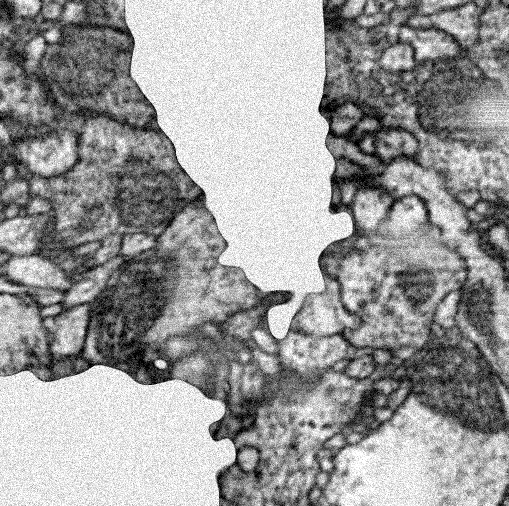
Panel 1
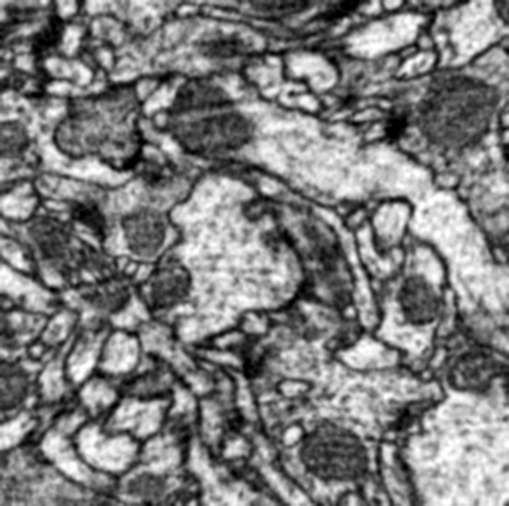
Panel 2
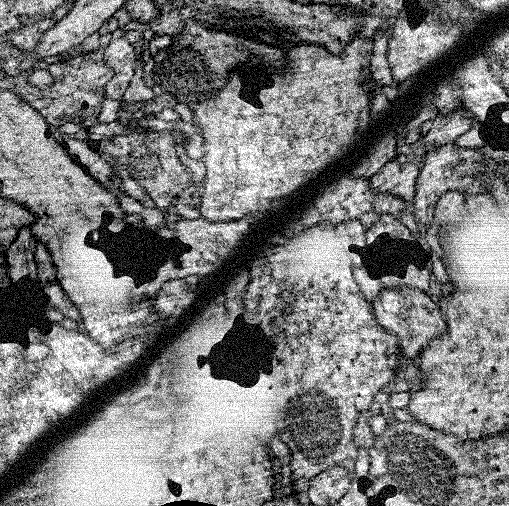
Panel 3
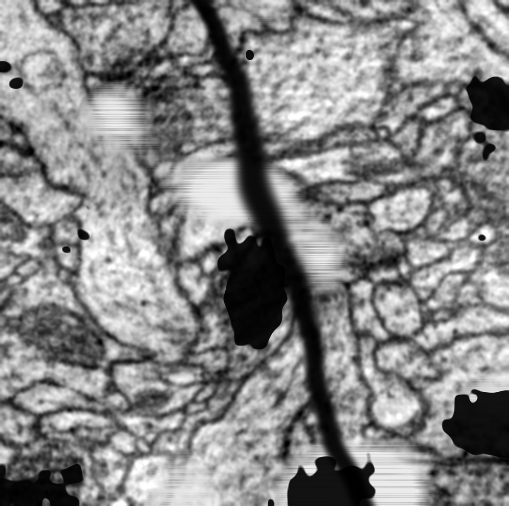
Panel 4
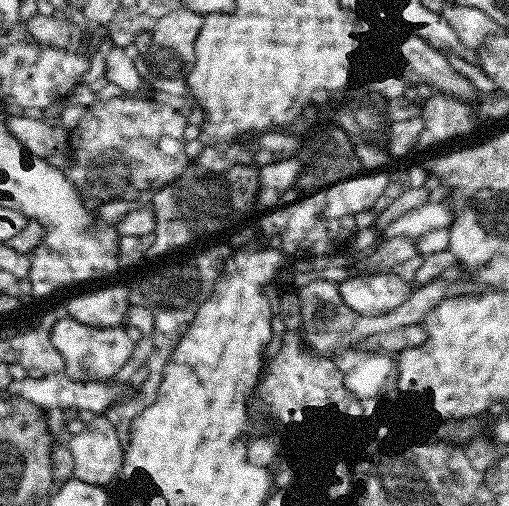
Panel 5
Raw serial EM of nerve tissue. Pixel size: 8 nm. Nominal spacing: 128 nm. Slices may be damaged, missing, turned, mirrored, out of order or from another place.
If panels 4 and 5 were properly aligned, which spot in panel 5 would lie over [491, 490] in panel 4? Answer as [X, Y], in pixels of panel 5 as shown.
[449, 462]

